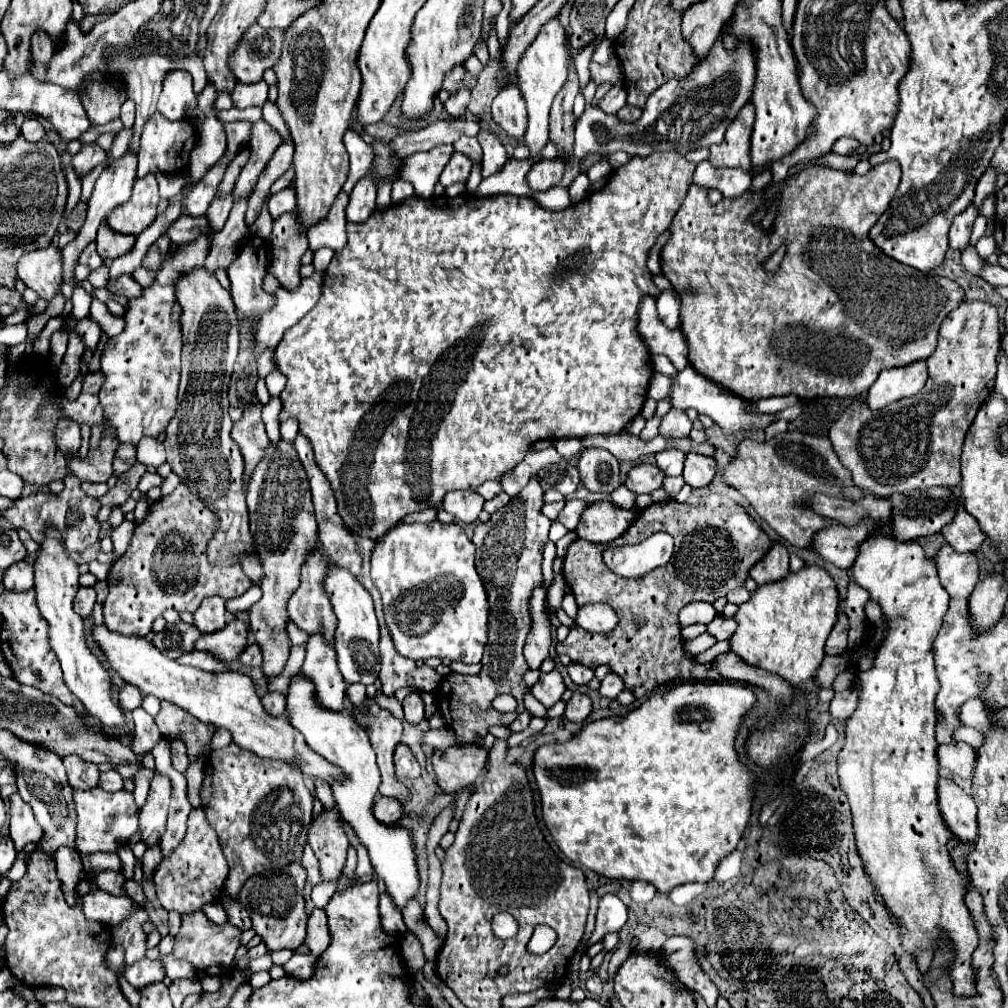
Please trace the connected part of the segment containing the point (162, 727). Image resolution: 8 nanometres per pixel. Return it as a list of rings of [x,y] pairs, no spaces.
[[[161,701],[161,711],[155,715],[155,723],[163,737],[179,737],[181,741],[185,741],[189,759],[195,759],[199,753],[205,753],[215,733],[213,725],[201,723],[187,711],[167,701]]]

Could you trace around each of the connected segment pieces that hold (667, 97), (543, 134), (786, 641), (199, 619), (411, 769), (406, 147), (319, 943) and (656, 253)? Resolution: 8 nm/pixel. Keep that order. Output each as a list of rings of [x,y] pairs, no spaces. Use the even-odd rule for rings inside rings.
[[[719,33],[711,47],[711,57],[699,61],[691,75],[663,83],[647,99],[639,121],[621,123],[615,115],[587,105],[577,119],[573,155],[579,159],[591,153],[609,155],[615,151],[627,151],[639,157],[647,157],[653,151],[677,151],[685,155],[693,149],[711,147],[723,141],[729,123],[749,101],[751,85],[755,85],[755,57],[751,57],[751,49],[739,45],[735,53],[727,53],[727,49],[723,49],[723,33]]]
[[[549,19],[541,31],[537,33],[535,41],[525,49],[523,57],[517,65],[517,77],[519,77],[519,91],[527,103],[527,117],[529,127],[525,131],[525,145],[529,147],[529,161],[539,163],[543,161],[543,147],[549,141],[549,109],[551,101],[555,99],[555,93],[563,89],[563,81],[567,81],[567,69],[573,65],[573,55],[567,53],[567,33],[563,31],[563,25],[559,25],[559,19]]]
[[[805,565],[797,573],[789,571],[783,581],[757,585],[751,599],[739,605],[731,651],[753,667],[779,673],[791,685],[817,693],[819,685],[813,683],[813,675],[825,657],[823,647],[837,621],[837,607],[839,597],[835,581],[823,567]]]
[[[207,597],[207,601],[203,601],[199,609],[193,613],[193,619],[195,619],[195,627],[201,633],[215,633],[223,629],[227,623],[225,601],[221,597]]]
[[[399,743],[395,747],[395,769],[399,779],[415,779],[419,777],[419,763],[411,749],[405,743]]]
[[[445,119],[435,121],[427,125],[421,131],[409,131],[397,139],[391,141],[393,151],[397,151],[399,157],[409,157],[415,151],[429,151],[437,147],[439,143],[455,143],[463,135],[479,133],[479,125],[465,119]]]
[[[313,909],[313,913],[309,915],[305,945],[315,957],[319,957],[327,949],[329,929],[327,929],[327,915],[323,909]]]
[[[657,241],[657,245],[655,245],[655,247],[651,249],[651,253],[649,253],[647,265],[649,265],[649,269],[651,269],[653,275],[659,275],[659,273],[661,273],[661,249],[663,249],[663,245],[665,245],[665,243],[659,243],[659,241]]]

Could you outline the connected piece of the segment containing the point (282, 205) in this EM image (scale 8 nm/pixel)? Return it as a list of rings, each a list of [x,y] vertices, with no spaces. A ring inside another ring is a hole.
[[[283,189],[275,195],[269,197],[269,211],[271,211],[271,217],[279,217],[283,213],[289,213],[295,209],[295,193],[293,189]]]

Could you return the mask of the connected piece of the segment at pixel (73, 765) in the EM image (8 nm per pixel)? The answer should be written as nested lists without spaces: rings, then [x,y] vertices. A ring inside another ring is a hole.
[[[67,755],[67,757],[63,757],[63,765],[67,769],[67,779],[69,779],[71,787],[75,787],[75,789],[97,787],[99,769],[95,763],[83,761],[79,755]]]

